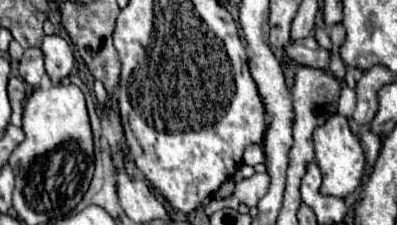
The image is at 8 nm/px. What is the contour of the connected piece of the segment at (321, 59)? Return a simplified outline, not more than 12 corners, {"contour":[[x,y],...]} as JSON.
{"contour":[[313,36],[289,40],[287,58],[329,68],[329,52],[317,50]]}

